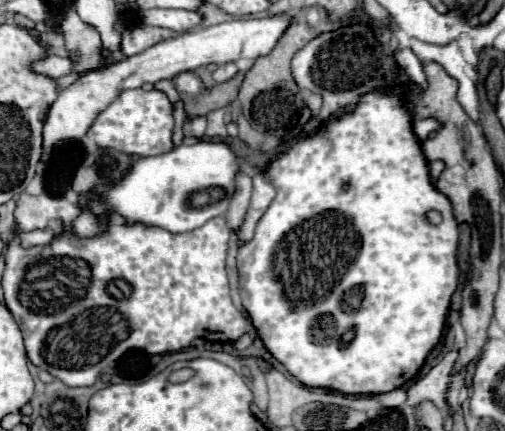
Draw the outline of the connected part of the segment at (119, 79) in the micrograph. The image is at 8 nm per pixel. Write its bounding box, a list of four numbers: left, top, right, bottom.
[42,16,288,162]

